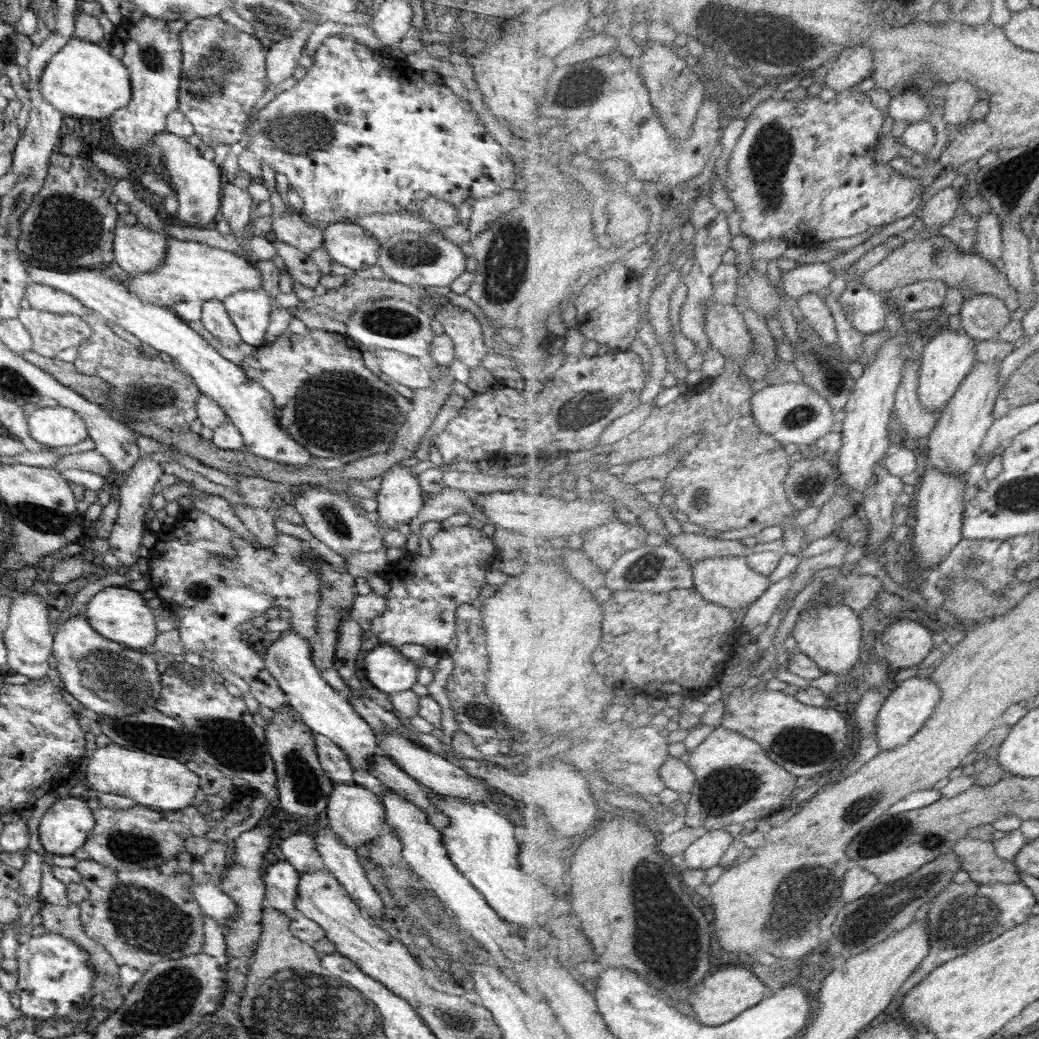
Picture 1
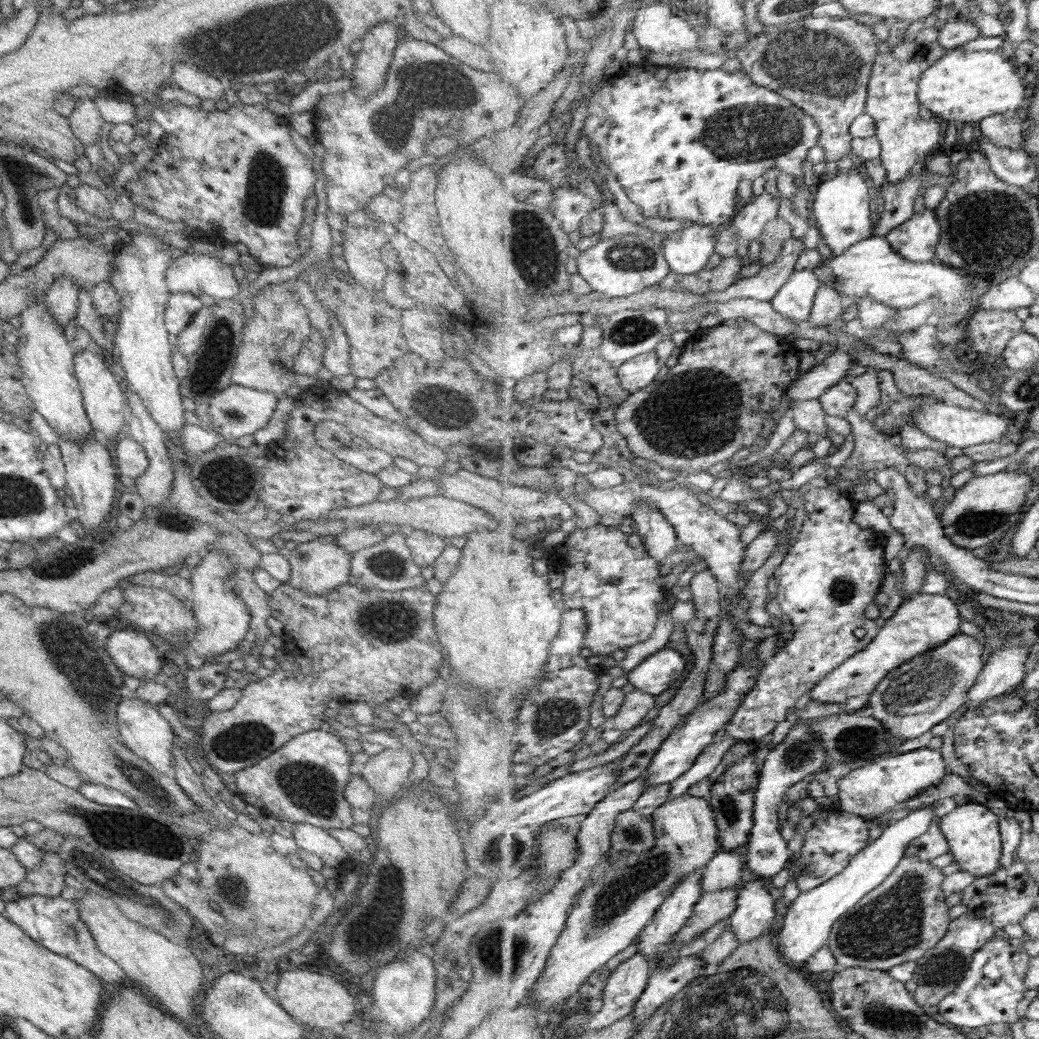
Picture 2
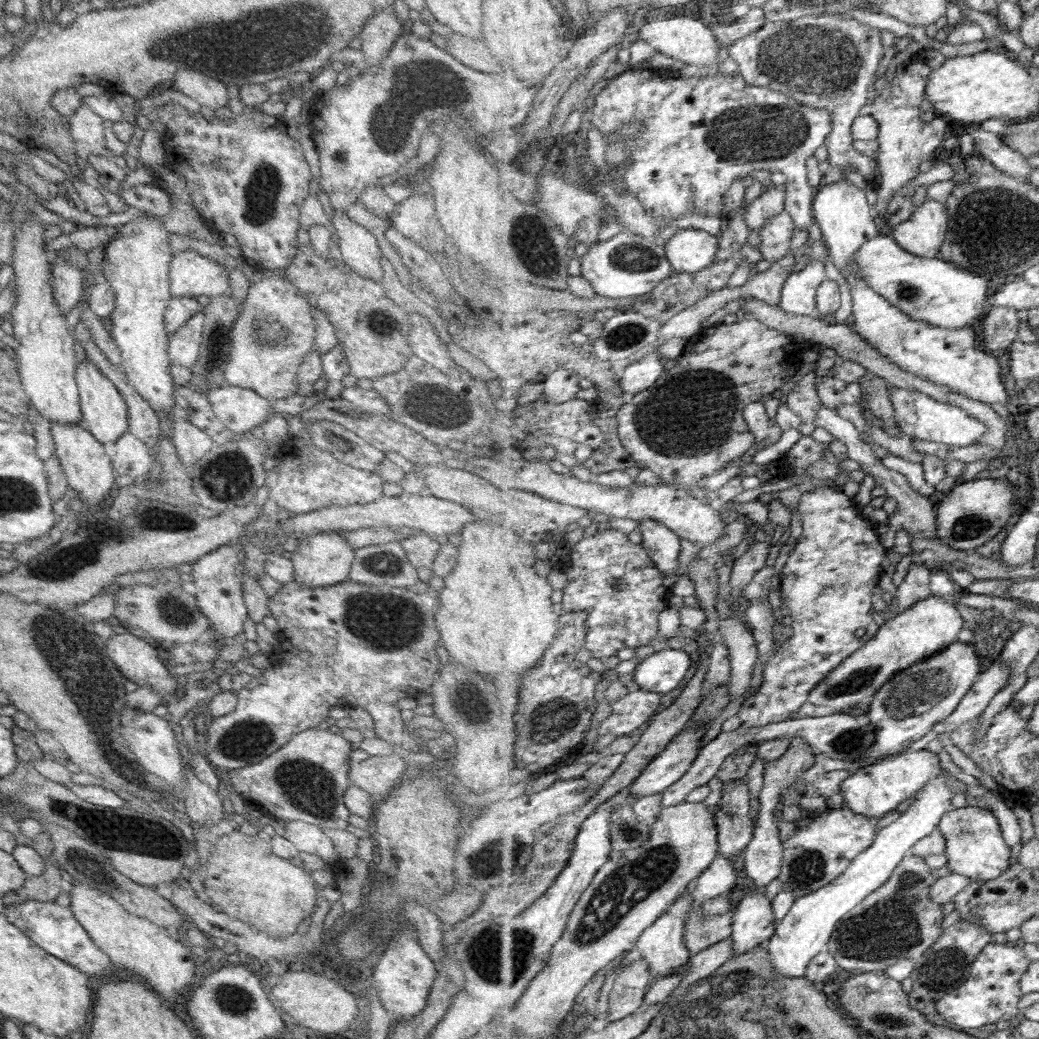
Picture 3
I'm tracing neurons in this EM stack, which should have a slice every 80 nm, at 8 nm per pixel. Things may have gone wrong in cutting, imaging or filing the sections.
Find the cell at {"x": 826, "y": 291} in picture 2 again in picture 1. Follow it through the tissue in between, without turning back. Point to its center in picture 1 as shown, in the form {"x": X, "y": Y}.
{"x": 213, "y": 318}

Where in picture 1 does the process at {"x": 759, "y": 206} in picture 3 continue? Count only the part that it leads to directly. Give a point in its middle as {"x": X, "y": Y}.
{"x": 292, "y": 230}

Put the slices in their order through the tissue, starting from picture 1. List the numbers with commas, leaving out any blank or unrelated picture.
1, 2, 3

